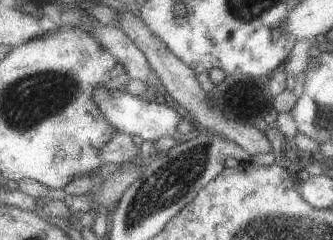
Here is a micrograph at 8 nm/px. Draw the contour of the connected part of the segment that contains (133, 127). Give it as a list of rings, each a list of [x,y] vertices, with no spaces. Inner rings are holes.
[[[101,85],[99,88],[95,88],[95,104],[103,110],[105,118],[111,122],[111,126],[115,126],[117,132],[138,135],[147,142],[157,142],[161,138],[183,139],[177,124],[186,117],[181,118],[177,110],[163,104],[161,99],[150,102],[147,98],[132,96],[129,93],[111,90],[111,88]]]

